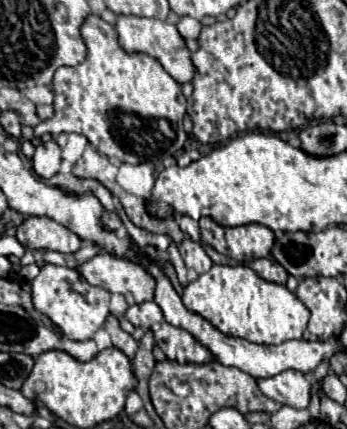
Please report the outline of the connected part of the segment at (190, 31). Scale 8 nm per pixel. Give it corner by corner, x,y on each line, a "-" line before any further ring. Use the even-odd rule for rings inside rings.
182,16
180,22
176,24
176,28
178,28
178,32
180,32
182,38
198,38
202,24
198,20
190,18
190,16

